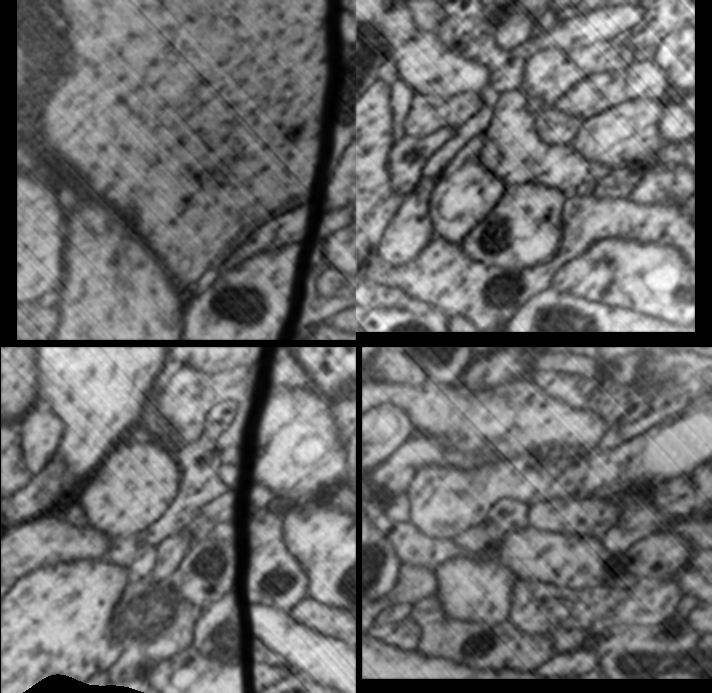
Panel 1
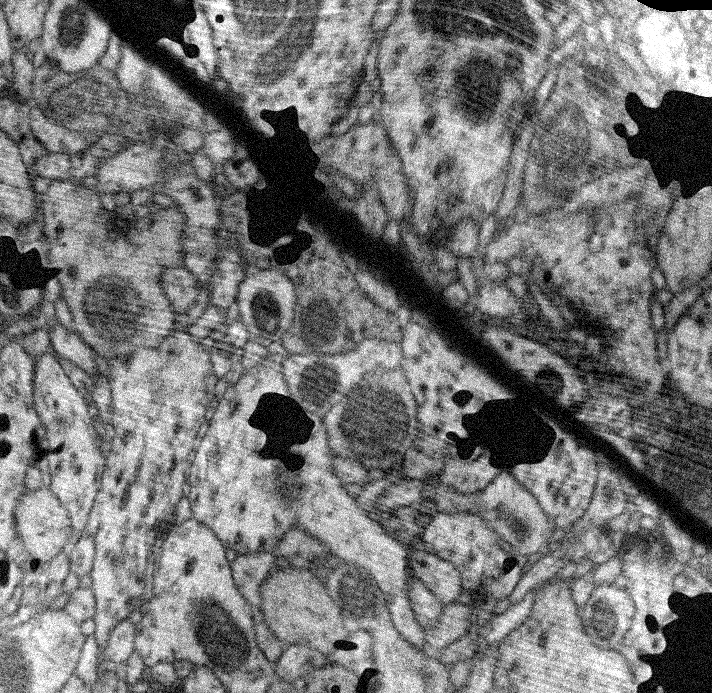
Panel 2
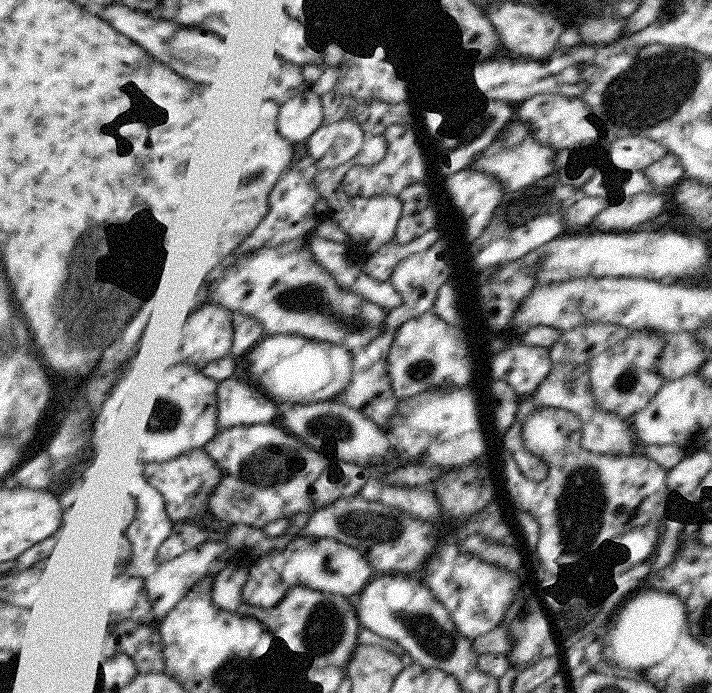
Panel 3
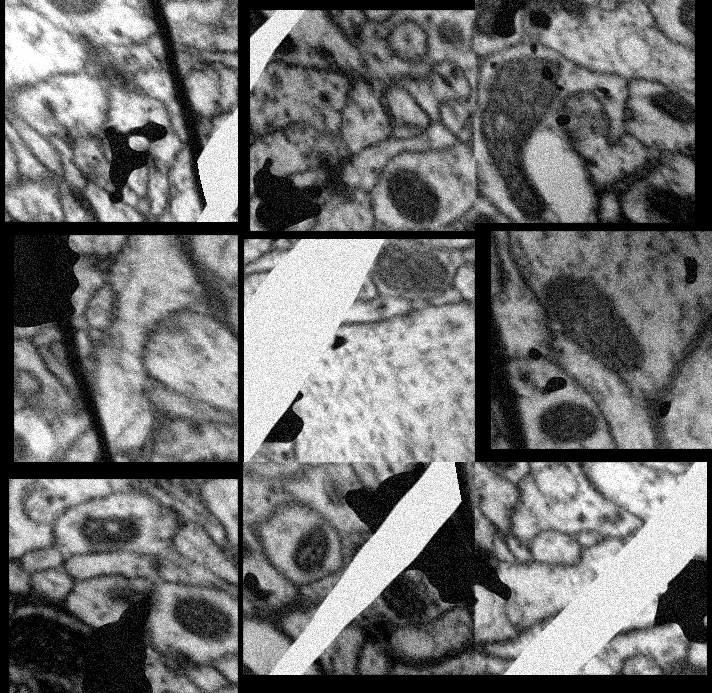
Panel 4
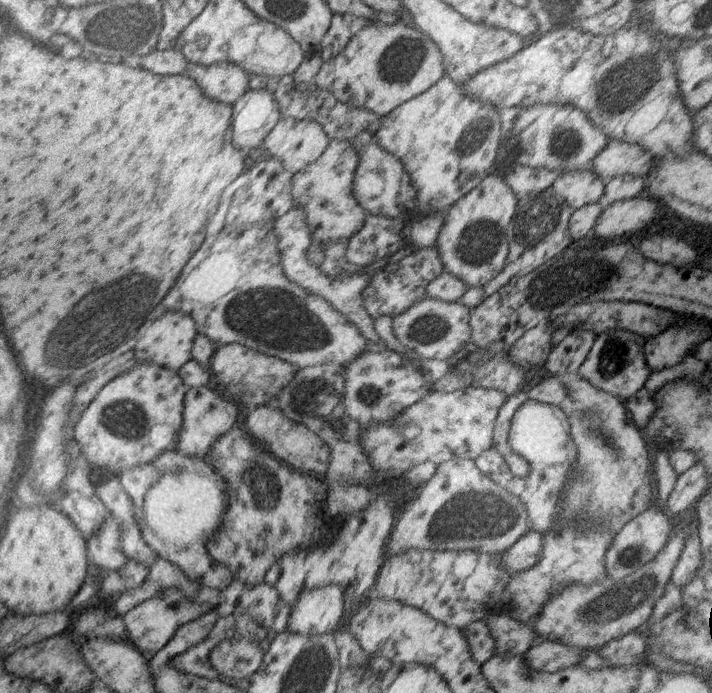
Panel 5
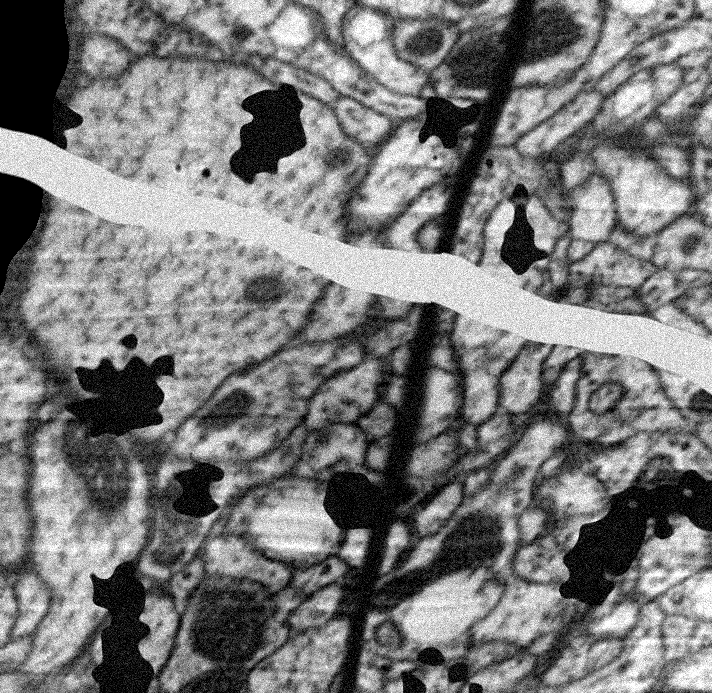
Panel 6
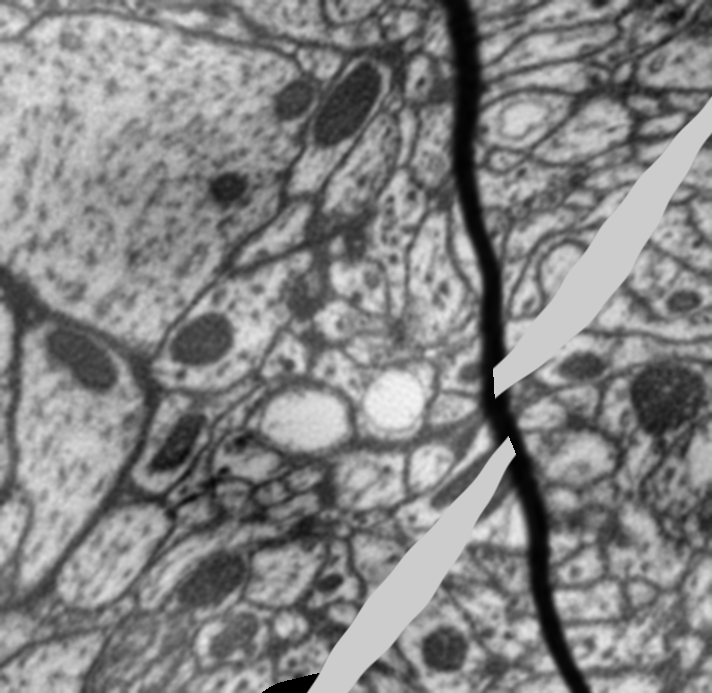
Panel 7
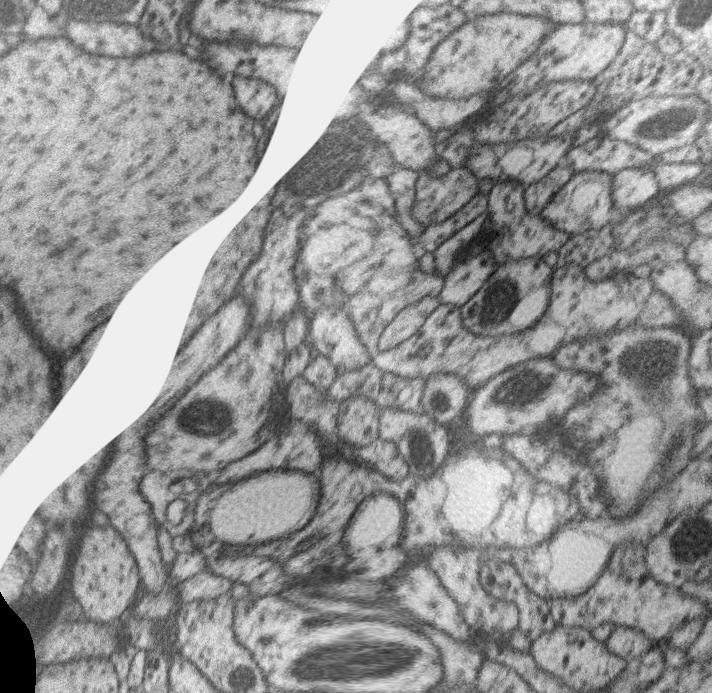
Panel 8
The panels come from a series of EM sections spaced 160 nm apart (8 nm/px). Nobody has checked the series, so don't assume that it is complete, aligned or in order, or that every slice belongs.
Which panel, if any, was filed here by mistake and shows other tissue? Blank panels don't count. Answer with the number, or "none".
2

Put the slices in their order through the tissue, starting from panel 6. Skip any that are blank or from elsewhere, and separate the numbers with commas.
6, 7, 1, 8, 4, 5, 3

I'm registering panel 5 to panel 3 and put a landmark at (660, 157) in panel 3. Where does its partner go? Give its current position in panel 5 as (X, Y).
(631, 162)

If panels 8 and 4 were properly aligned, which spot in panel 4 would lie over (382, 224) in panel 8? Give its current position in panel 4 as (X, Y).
(172, 185)

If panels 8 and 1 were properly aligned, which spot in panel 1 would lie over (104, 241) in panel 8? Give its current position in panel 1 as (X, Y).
(227, 164)

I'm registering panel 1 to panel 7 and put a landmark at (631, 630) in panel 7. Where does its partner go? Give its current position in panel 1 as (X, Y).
(585, 573)

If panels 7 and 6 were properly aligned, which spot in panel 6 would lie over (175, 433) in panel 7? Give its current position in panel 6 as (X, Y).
(176, 522)

